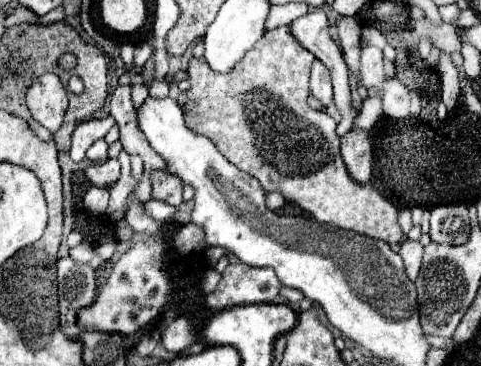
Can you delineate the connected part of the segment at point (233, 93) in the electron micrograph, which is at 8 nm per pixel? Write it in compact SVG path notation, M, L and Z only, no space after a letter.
M277 27L267 31L261 41L257 41L257 45L235 65L235 69L225 75L211 71L205 59L193 57L187 69L191 89L183 91L177 103L185 113L185 123L199 125L199 135L215 141L221 155L241 171L255 177L265 193L281 193L285 201L301 205L301 209L309 211L321 223L337 225L367 237L379 237L389 245L399 243L403 231L397 225L397 207L373 185L359 185L351 181L339 153L339 137L335 133L333 117L327 117L325 111L315 111L307 105L309 71L313 61L315 57L297 45L289 27Z

